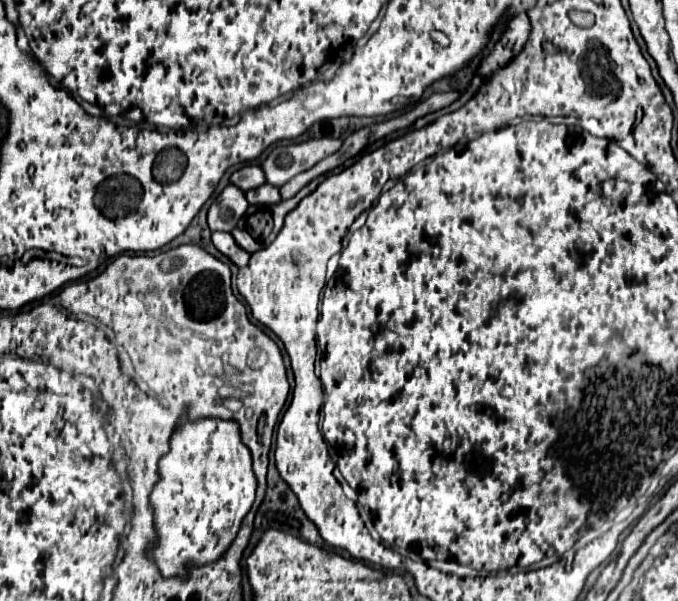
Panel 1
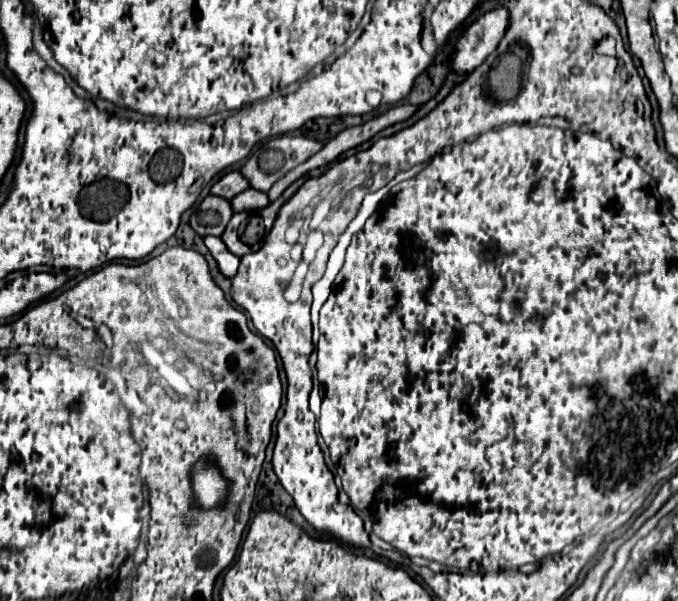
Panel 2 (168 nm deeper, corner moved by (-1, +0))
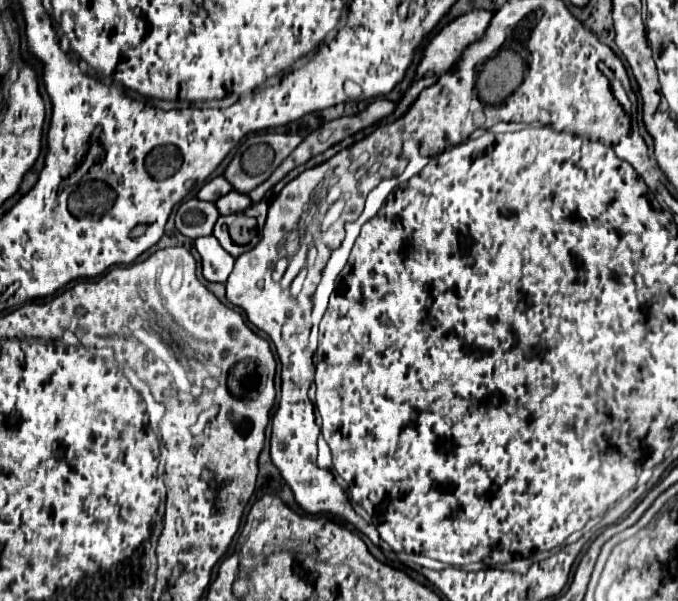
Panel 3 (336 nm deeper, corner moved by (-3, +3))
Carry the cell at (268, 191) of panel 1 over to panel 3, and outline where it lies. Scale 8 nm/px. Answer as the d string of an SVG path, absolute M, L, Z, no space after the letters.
M229 192L229 194L225 194L225 196L221 196L217 202L217 212L221 214L221 216L225 216L225 214L235 214L235 212L243 212L243 210L247 210L253 202L249 200L249 196L247 194L239 194L239 192Z

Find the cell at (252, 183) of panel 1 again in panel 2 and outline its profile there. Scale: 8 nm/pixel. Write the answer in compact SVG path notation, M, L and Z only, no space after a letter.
M229 171L227 175L223 175L211 189L213 195L219 195L219 197L225 197L225 199L233 199L235 195L239 195L241 191L249 189L249 183L247 179L243 179L241 171Z

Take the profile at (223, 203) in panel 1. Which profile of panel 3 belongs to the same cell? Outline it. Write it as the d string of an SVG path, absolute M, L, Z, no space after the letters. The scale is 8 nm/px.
M191 198L191 200L181 202L181 206L177 208L175 228L183 236L195 240L201 236L211 236L217 218L219 218L219 212L213 202L203 202L203 200Z

